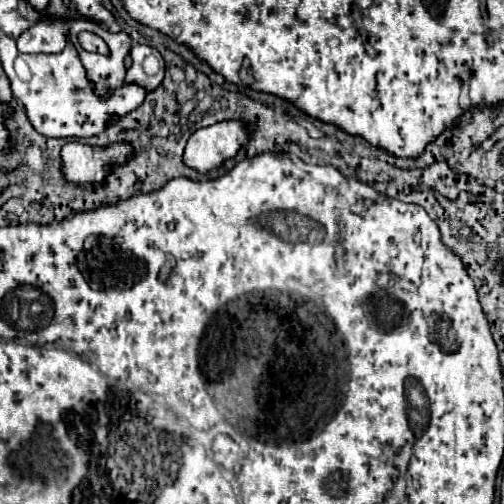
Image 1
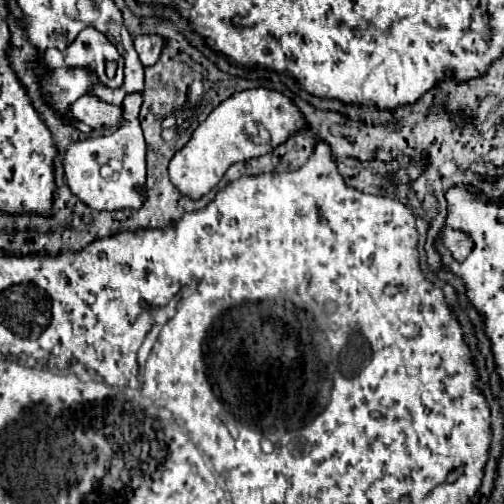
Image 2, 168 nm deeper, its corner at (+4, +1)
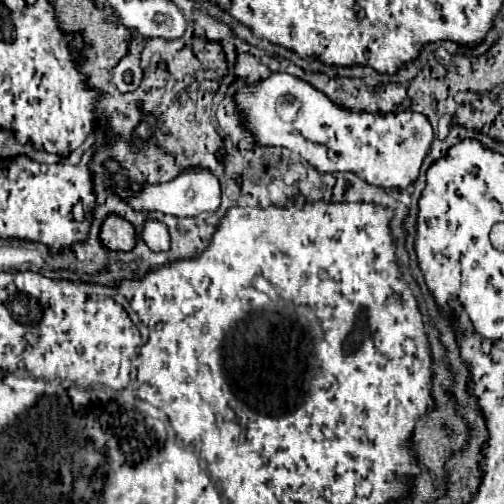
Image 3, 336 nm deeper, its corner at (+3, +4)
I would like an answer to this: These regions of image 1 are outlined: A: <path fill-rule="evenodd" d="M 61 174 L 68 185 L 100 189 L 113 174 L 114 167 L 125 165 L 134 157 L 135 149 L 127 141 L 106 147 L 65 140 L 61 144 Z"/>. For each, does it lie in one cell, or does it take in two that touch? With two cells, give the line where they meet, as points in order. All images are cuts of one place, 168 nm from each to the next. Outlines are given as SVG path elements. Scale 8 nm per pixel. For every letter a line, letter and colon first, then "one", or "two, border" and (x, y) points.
A: one

